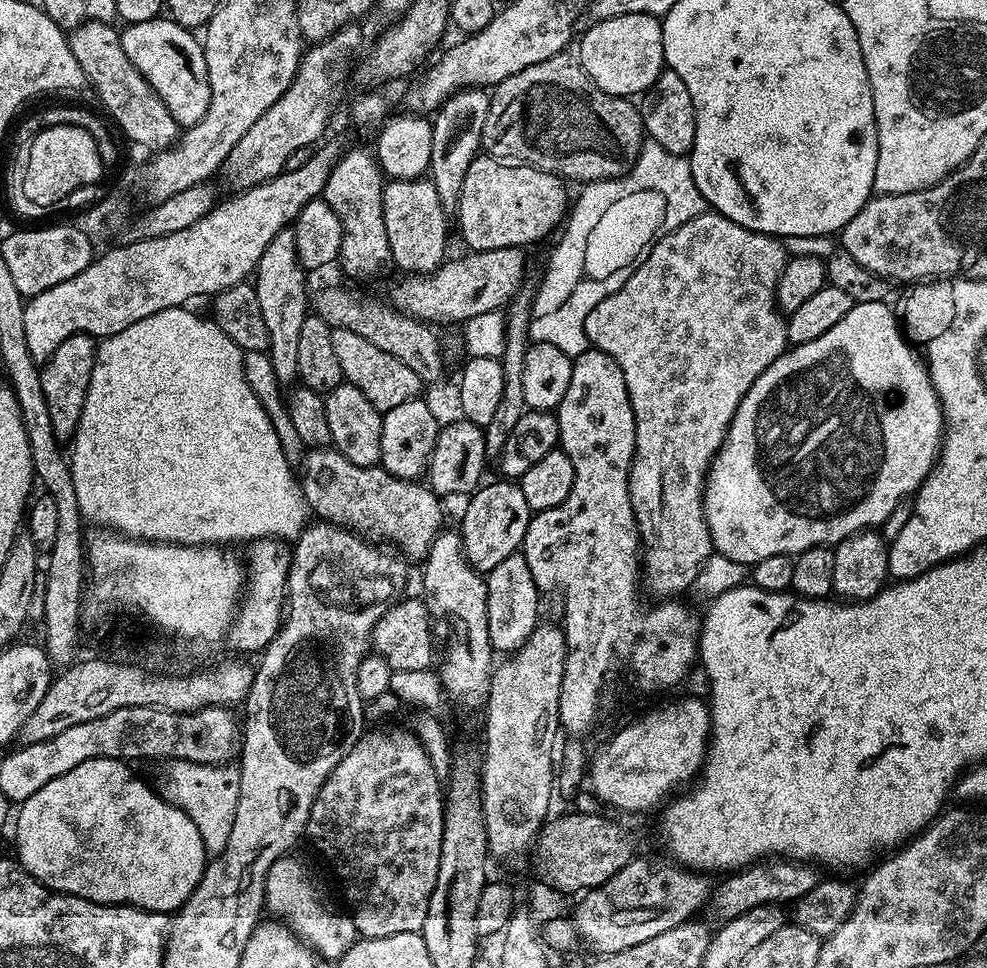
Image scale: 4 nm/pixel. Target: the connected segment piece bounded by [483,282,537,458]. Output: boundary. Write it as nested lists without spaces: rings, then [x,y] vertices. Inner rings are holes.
[[[535,283],[521,284],[520,289],[508,301],[504,312],[504,352],[498,357],[504,371],[502,398],[499,399],[490,422],[483,428],[486,454],[489,458],[499,457],[502,446],[506,446],[506,438],[510,438],[510,430],[514,430],[518,418],[522,418],[522,414],[526,410],[526,397],[522,391],[522,366],[526,366],[526,350],[530,343],[528,327],[532,321],[532,299],[536,297],[536,289]]]

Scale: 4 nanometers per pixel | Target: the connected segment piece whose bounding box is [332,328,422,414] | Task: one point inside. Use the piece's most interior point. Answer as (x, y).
(388, 383)

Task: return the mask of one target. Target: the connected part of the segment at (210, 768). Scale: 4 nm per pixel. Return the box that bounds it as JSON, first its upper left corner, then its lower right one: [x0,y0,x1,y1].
[162,760,240,858]

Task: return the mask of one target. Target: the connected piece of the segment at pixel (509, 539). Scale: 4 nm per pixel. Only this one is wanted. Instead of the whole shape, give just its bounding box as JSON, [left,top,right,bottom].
[458,478,534,574]

